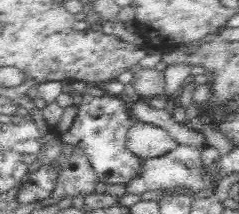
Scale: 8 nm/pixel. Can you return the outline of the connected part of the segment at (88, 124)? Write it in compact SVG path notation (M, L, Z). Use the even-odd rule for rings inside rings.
M81 81L73 82L72 88L77 90L78 94L84 94L78 99L79 110L77 116L73 118L73 124L70 124L71 131L63 132L61 141L79 148L87 155L97 175L97 180L106 183L106 186L112 184L126 186L136 175L143 161L132 154L126 146L126 134L134 122L129 111L127 112L127 106L123 99L108 93L101 97L95 97L88 93L89 86L90 84Z

